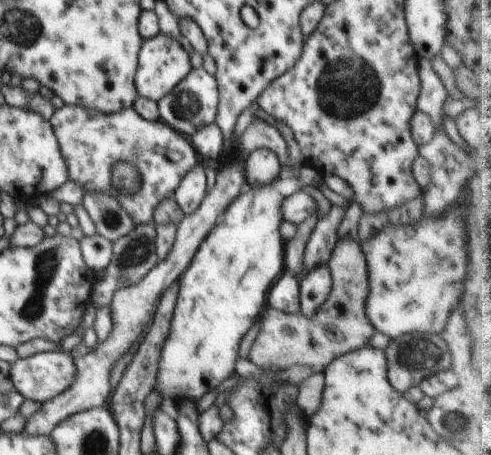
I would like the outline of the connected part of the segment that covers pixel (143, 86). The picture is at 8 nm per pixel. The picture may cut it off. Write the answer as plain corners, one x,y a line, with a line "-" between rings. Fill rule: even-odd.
159,33
151,39
143,40
138,53
137,71
135,72
135,87
139,96
158,102
174,89
189,75
190,57
177,39

